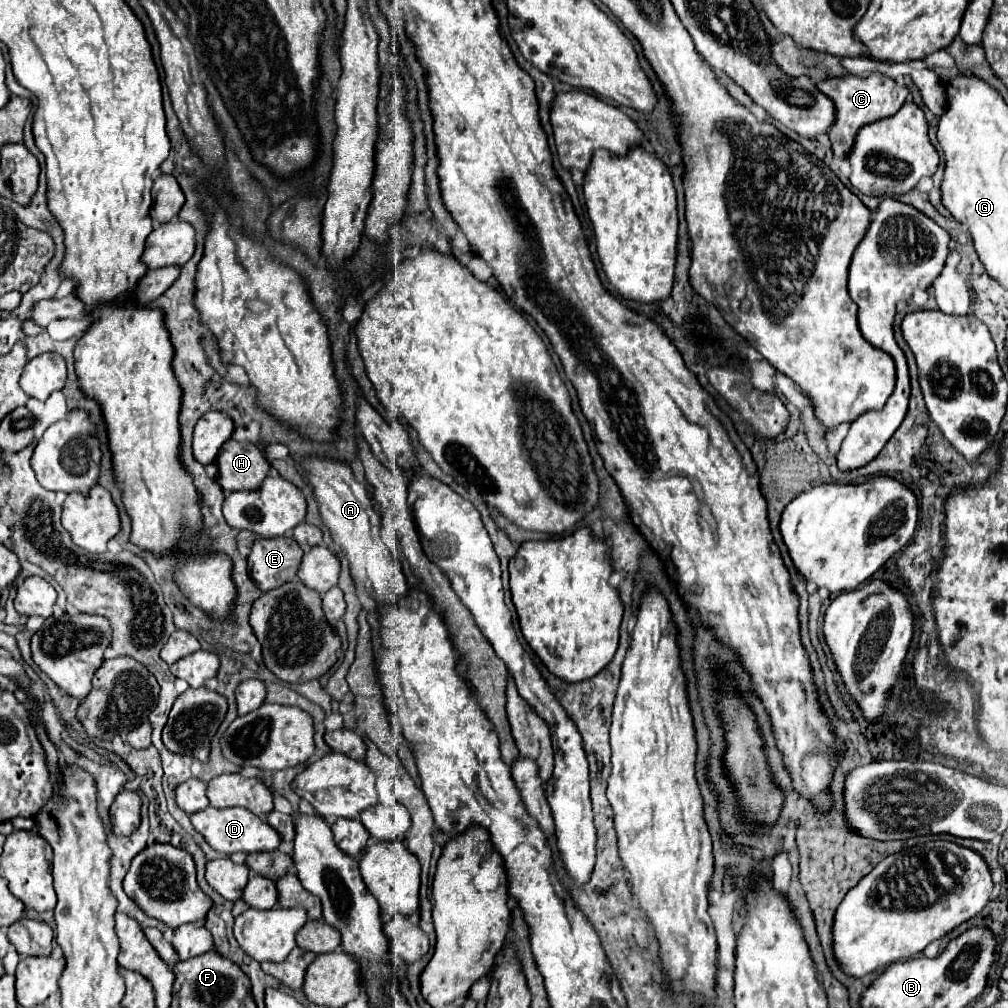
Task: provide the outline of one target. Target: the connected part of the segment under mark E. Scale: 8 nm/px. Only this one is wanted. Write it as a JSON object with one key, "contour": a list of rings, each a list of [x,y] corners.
{"contour":[[[289,535],[263,539],[259,537],[249,555],[249,575],[261,591],[277,589],[297,575],[303,549]]]}

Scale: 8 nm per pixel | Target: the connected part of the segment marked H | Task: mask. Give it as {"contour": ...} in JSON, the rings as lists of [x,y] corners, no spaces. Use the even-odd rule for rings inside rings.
{"contour":[[[229,439],[217,457],[219,465],[219,485],[225,491],[239,491],[239,489],[257,489],[261,487],[263,479],[267,477],[271,465],[263,457],[261,449],[249,441],[235,441]]]}

